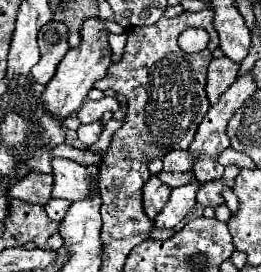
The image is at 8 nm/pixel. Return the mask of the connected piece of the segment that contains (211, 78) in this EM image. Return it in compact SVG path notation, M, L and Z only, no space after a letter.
M229 57L211 61L207 73L207 97L211 103L217 103L219 97L229 89L229 85L233 85L237 73L239 73L239 65Z

